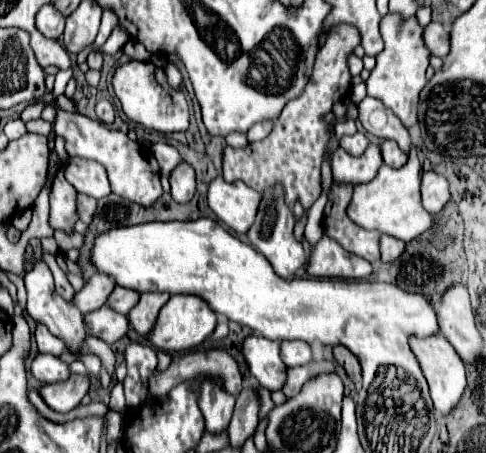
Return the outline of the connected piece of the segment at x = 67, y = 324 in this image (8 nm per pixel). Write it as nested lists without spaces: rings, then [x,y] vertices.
[[[34,258],[34,260],[32,260],[32,268],[30,268],[30,272],[24,276],[24,284],[26,284],[26,290],[28,290],[26,310],[28,310],[30,318],[36,320],[36,322],[46,324],[48,330],[50,330],[54,336],[62,338],[68,348],[76,350],[76,348],[82,344],[84,336],[86,336],[84,326],[82,326],[82,314],[80,314],[80,310],[78,310],[76,306],[70,306],[64,298],[60,298],[60,296],[56,294],[56,290],[54,290],[54,280],[52,280],[52,272],[50,272],[48,264],[46,264],[42,258]]]

